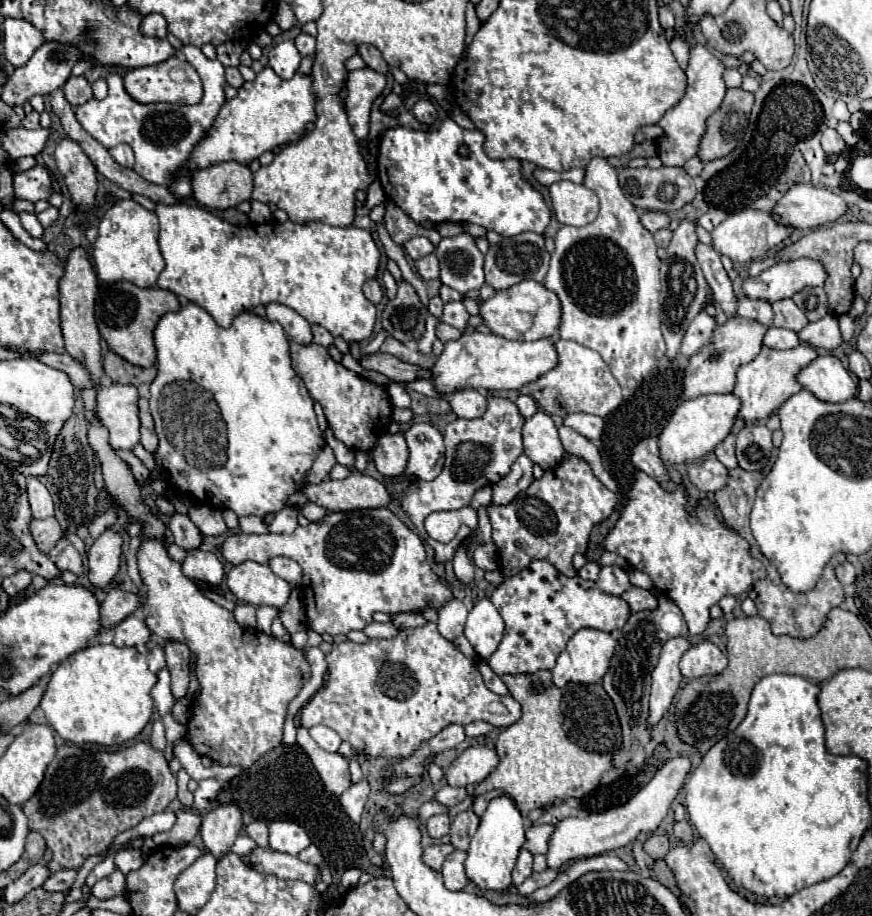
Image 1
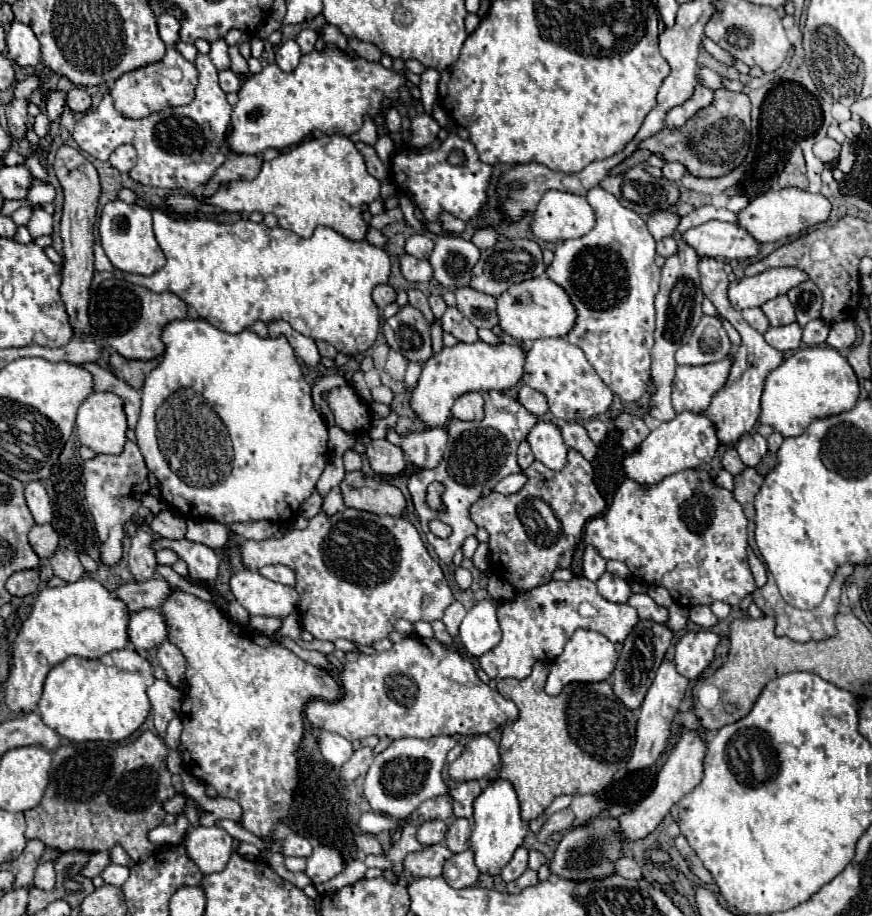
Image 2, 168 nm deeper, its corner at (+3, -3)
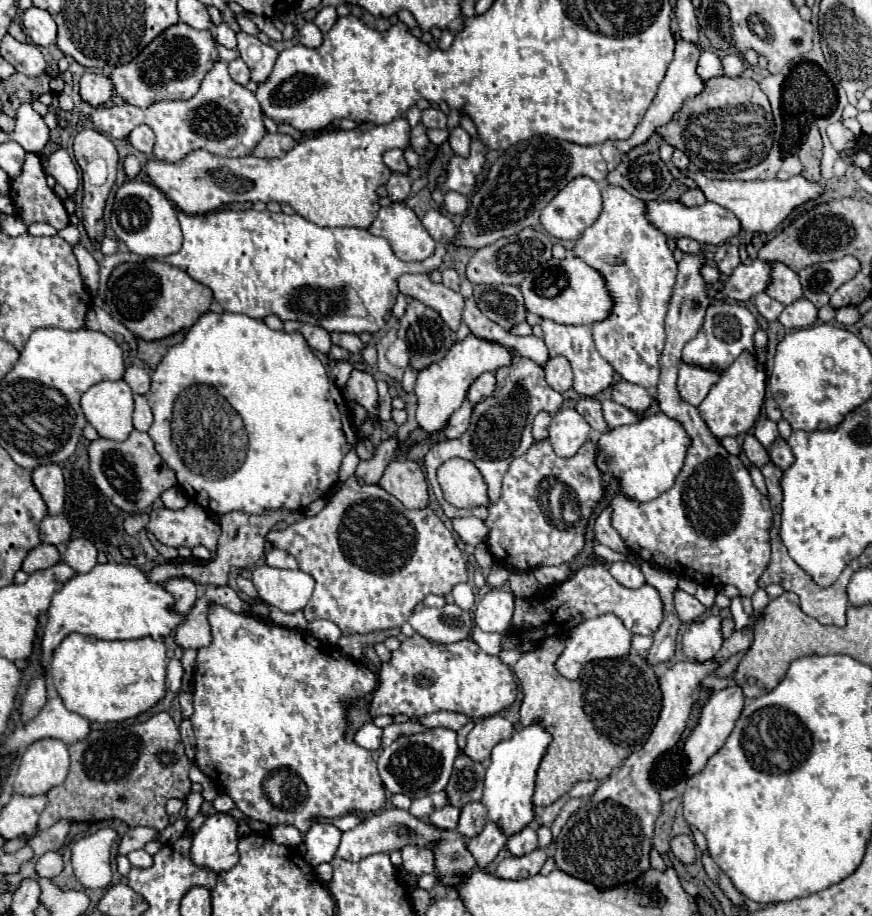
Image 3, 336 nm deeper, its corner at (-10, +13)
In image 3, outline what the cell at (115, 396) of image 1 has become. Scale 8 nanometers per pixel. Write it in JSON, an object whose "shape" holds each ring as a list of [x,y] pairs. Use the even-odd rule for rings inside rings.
{"shape":[[[124,380],[98,382],[82,394],[82,410],[86,420],[102,438],[126,440],[132,432],[132,390]]]}

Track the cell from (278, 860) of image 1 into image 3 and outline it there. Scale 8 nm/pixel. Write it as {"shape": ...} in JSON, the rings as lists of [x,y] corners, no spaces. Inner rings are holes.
{"shape":[[[398,808],[376,812],[376,814],[368,816],[366,820],[362,820],[354,830],[344,832],[336,856],[350,860],[350,862],[358,862],[370,854],[378,854],[378,852],[388,854],[388,852],[400,850],[408,844],[414,844],[420,848],[430,848],[434,852],[434,866],[436,866],[438,882],[448,890],[462,884],[464,878],[468,878],[474,870],[478,870],[478,864],[476,864],[474,856],[470,854],[470,850],[466,848],[466,840],[460,832],[436,828],[424,820],[414,818],[408,810],[398,810]]]}

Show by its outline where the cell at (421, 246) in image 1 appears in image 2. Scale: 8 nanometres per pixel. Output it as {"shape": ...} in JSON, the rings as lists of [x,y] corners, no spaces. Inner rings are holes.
{"shape":[[[413,234],[405,244],[405,252],[415,258],[429,258],[433,252],[433,246],[435,244],[427,234]]]}

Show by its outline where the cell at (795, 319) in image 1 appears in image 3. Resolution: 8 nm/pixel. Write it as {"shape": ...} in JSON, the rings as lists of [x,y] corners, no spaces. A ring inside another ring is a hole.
{"shape":[[[772,262],[770,264],[770,282],[768,282],[766,294],[784,306],[802,298],[802,286],[798,282],[798,274],[782,262]]]}

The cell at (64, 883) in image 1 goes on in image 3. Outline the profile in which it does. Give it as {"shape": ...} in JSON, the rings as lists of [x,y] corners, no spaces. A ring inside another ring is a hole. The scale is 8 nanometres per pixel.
{"shape":[[[130,828],[120,840],[120,854],[128,854],[132,850],[144,848],[148,842],[156,840],[158,832],[154,828]]]}

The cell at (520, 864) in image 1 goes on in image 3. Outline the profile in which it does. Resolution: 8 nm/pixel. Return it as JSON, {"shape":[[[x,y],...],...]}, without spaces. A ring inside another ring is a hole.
{"shape":[[[530,826],[522,828],[518,834],[512,834],[506,842],[506,848],[514,854],[514,856],[524,856],[532,850],[538,848],[538,842],[536,842],[536,830],[532,830]]]}

